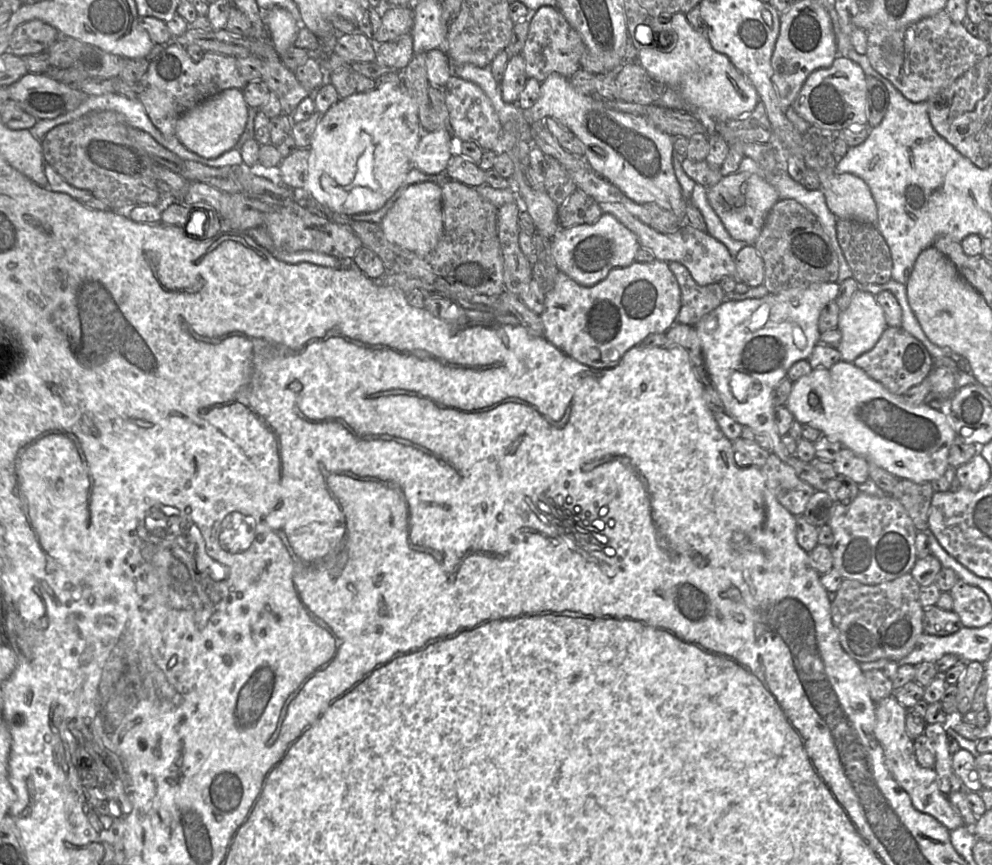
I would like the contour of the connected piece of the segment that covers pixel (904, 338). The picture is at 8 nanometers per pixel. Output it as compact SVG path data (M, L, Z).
M888 327L876 345L855 359L853 364L889 392L902 395L925 380L934 368L934 358L924 344L901 327Z

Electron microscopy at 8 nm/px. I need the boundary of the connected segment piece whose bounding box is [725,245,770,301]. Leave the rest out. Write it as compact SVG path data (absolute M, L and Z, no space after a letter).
M748 245L742 248L737 255L734 257L736 265L736 281L742 282L750 287L750 289L745 293L735 293L734 291L725 294L725 300L731 301L742 301L746 299L758 299L762 298L769 293L765 286L761 285L764 281L764 261L755 246Z

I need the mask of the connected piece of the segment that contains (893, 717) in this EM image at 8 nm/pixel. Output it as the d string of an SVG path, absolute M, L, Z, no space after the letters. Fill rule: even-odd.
M893 695L875 703L875 735L882 747L886 766L897 783L908 793L916 810L931 815L949 831L953 831L965 823L947 795L940 791L934 768L922 767L917 762L913 749L914 740L908 736L905 727L908 712Z

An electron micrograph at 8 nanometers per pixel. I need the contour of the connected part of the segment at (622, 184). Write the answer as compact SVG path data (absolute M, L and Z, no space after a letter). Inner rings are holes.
M556 73L541 82L538 100L532 107L524 110L523 115L530 123L548 117L559 120L583 143L584 158L598 175L619 188L632 201L639 204L654 203L686 221L686 207L690 201L684 198L674 172L673 137L656 128L645 116L609 109L599 98L578 92L568 78Z

